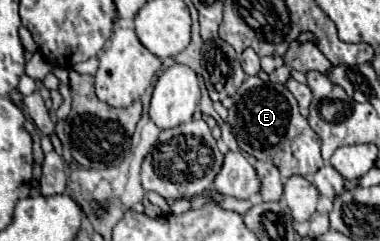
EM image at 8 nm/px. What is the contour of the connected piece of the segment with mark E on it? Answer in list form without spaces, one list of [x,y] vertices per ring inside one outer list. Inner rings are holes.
[[[248,77],[234,95],[234,101],[238,111],[232,133],[242,151],[256,159],[272,161],[280,169],[282,177],[316,173],[324,165],[320,139],[310,129],[306,117],[300,115],[298,103],[286,85],[270,81],[264,83],[260,77]]]

